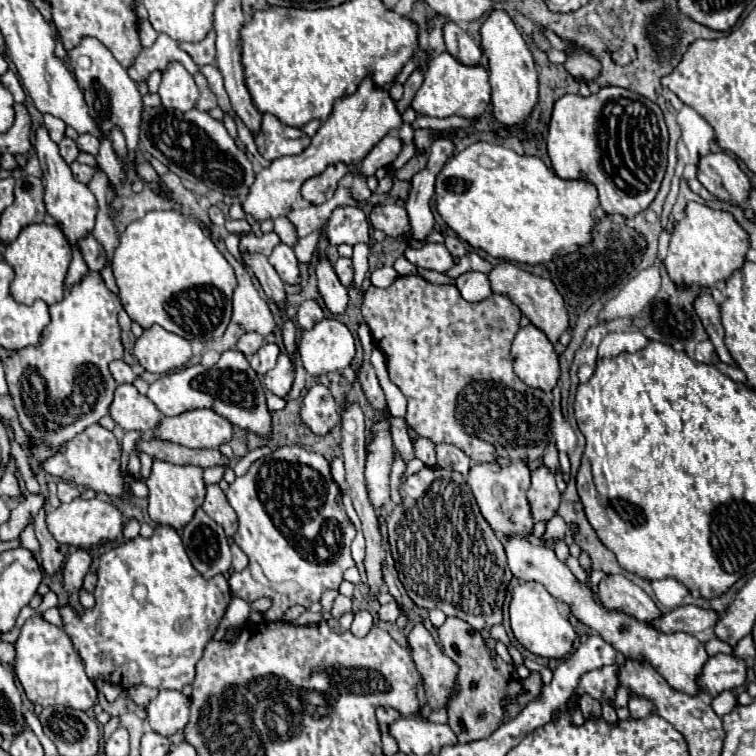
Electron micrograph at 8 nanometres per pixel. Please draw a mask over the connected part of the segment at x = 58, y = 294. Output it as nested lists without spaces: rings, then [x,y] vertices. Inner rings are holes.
[[[28,224],[14,242],[6,246],[4,260],[14,268],[16,276],[10,284],[10,294],[16,302],[32,304],[34,300],[44,300],[48,306],[56,304],[64,296],[64,278],[68,272],[68,264],[72,258],[72,250],[56,224]]]

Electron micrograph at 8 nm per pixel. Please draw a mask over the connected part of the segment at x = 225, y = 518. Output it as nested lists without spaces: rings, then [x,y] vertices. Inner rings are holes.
[[[208,484],[206,486],[206,498],[202,504],[202,510],[214,520],[218,522],[226,536],[234,536],[236,532],[236,512],[230,508],[222,488],[218,484]]]

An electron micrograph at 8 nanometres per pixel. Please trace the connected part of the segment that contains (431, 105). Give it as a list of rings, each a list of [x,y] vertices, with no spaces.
[[[440,52],[430,60],[426,78],[412,100],[412,108],[422,116],[446,118],[458,114],[464,118],[474,118],[480,116],[490,106],[490,100],[492,100],[492,92],[488,84],[486,60],[474,64],[474,68],[466,68],[466,64],[458,64],[458,60],[450,56],[450,52]]]

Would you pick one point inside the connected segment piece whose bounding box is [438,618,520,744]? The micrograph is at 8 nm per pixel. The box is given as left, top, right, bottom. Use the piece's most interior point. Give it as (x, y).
(474, 712)

